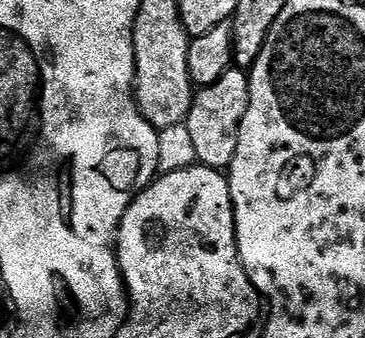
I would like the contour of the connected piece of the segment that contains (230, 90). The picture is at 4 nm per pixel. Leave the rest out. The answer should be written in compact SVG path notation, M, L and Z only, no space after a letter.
M230 67L215 83L200 86L194 92L193 102L186 115L184 125L195 146L198 162L212 169L228 170L229 164L235 159L235 147L239 147L239 127L243 123L243 115L247 115L249 106L249 74L246 70Z

